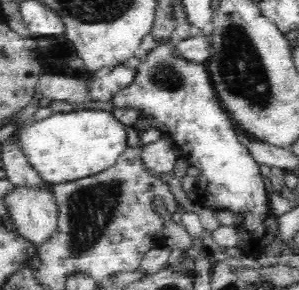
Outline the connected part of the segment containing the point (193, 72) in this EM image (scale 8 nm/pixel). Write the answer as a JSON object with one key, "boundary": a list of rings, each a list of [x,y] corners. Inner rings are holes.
{"boundary":[[[157,44],[145,60],[133,56],[126,61],[125,65],[135,66],[137,76],[127,88],[113,95],[112,102],[117,108],[134,108],[151,116],[167,128],[166,133],[181,150],[182,158],[199,169],[195,201],[214,213],[227,211],[235,215],[236,245],[242,254],[257,259],[277,240],[280,215],[272,210],[260,165],[251,157],[250,148],[237,139],[236,125],[218,101],[205,63],[175,58],[170,52],[173,45]]]}

